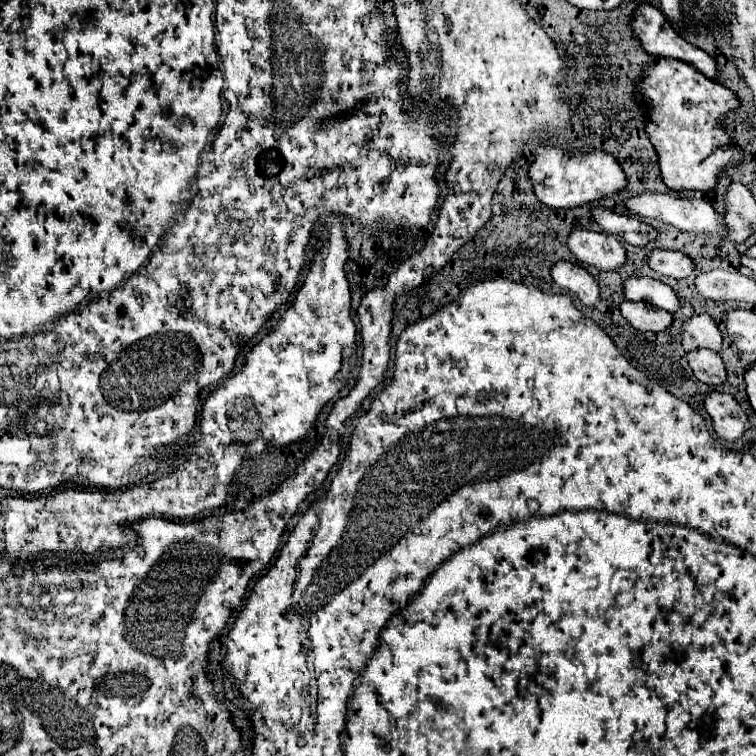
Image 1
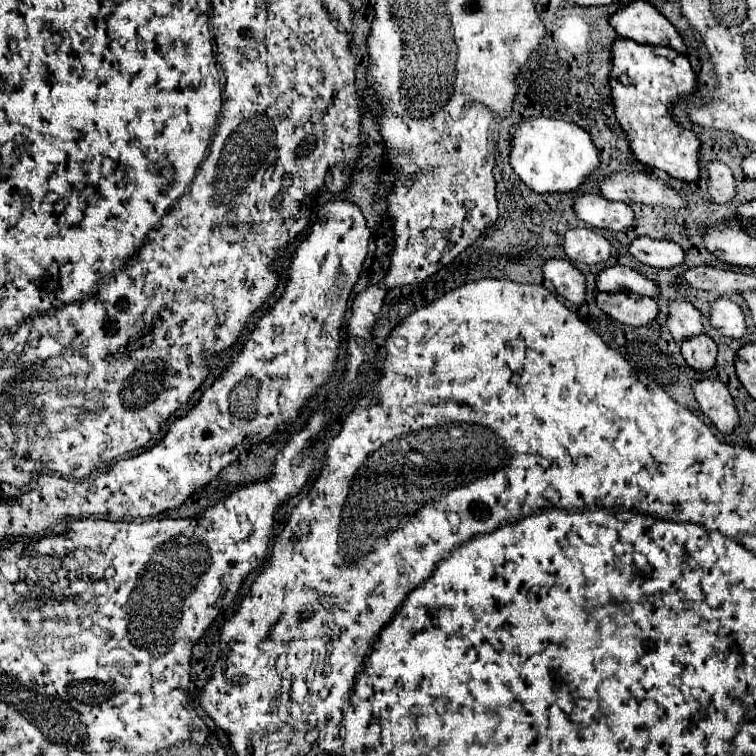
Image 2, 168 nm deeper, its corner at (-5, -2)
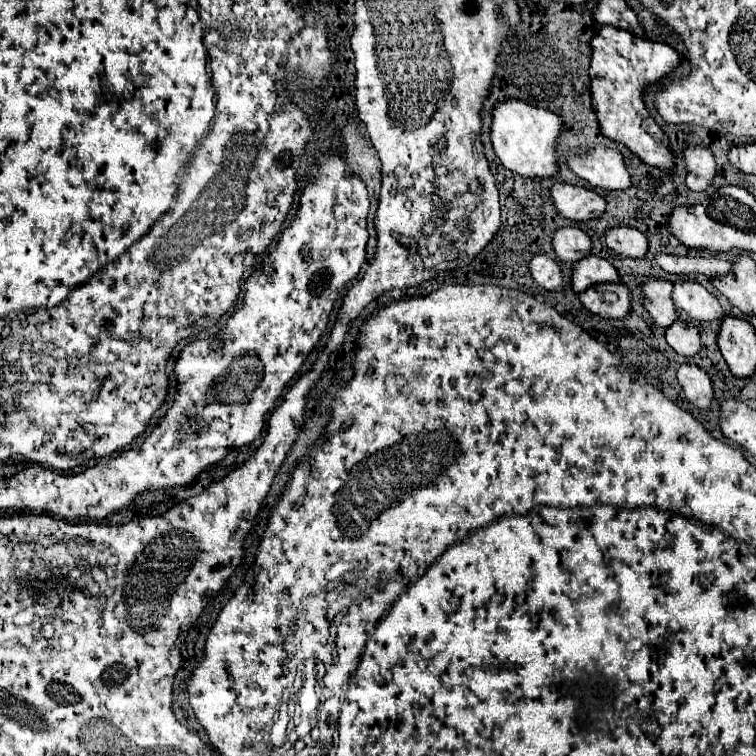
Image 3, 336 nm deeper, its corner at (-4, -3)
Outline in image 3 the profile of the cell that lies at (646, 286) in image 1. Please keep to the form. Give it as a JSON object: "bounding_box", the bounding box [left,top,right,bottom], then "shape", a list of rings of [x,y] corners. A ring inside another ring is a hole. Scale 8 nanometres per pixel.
{"bounding_box":[572,255,618,293],"shape":[[[586,255],[586,259],[580,259],[572,267],[572,289],[574,293],[582,293],[594,283],[606,283],[606,281],[618,281],[616,269],[602,257]]]}

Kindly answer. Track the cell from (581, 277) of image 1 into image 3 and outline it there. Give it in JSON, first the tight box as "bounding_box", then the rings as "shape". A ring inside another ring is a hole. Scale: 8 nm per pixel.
{"bounding_box":[530,253,562,291],"shape":[[[536,253],[530,261],[530,275],[532,279],[550,291],[556,291],[562,287],[562,271],[558,267],[558,263],[550,257],[546,257],[544,253]]]}

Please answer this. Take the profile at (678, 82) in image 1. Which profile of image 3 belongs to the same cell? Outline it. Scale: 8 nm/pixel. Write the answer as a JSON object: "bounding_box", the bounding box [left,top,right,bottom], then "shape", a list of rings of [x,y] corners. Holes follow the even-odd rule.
{"bounding_box":[590,25,678,169],"shape":[[[604,25],[598,35],[590,39],[590,47],[590,97],[600,133],[612,141],[624,143],[648,165],[662,169],[674,167],[674,155],[668,149],[668,137],[648,115],[642,93],[646,85],[662,79],[678,67],[678,53],[666,43],[648,41],[612,25]]]}

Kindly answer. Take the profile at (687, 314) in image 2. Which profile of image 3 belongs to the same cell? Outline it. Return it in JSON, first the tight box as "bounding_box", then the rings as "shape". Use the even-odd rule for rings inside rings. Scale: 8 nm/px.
{"bounding_box":[638,275,678,327],"shape":[[[644,275],[638,279],[638,287],[642,293],[642,303],[652,319],[662,327],[670,327],[678,319],[678,311],[670,297],[672,281],[668,277]]]}

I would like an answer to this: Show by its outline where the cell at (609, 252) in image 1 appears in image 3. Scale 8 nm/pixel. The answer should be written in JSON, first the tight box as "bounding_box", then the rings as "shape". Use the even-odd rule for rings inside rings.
{"bounding_box":[552,227,590,263],"shape":[[[560,227],[552,233],[552,249],[564,263],[574,263],[590,253],[590,237],[578,227]]]}

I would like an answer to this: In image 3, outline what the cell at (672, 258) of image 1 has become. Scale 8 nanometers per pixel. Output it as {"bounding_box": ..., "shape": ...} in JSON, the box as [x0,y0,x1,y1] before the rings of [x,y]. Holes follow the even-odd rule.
{"bounding_box":[606,227,648,257],"shape":[[[610,227],[606,235],[606,247],[614,253],[620,253],[624,257],[642,257],[648,253],[648,241],[646,235],[642,235],[634,227]]]}

